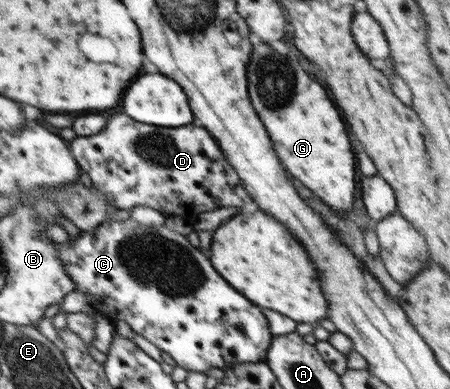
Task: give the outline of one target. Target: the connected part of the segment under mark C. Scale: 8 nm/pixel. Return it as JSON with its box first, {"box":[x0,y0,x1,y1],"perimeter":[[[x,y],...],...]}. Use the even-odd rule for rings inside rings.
{"box":[56,218,273,373],"perimeter":[[[131,218],[119,222],[107,219],[93,231],[81,230],[78,238],[70,237],[69,242],[56,244],[63,269],[76,284],[77,291],[103,301],[104,310],[125,309],[115,311],[115,319],[126,321],[134,333],[142,335],[161,351],[171,355],[179,367],[205,373],[207,369],[266,361],[273,335],[261,309],[251,305],[251,301],[227,285],[207,255],[195,247],[188,236],[165,225],[147,227]]]}

